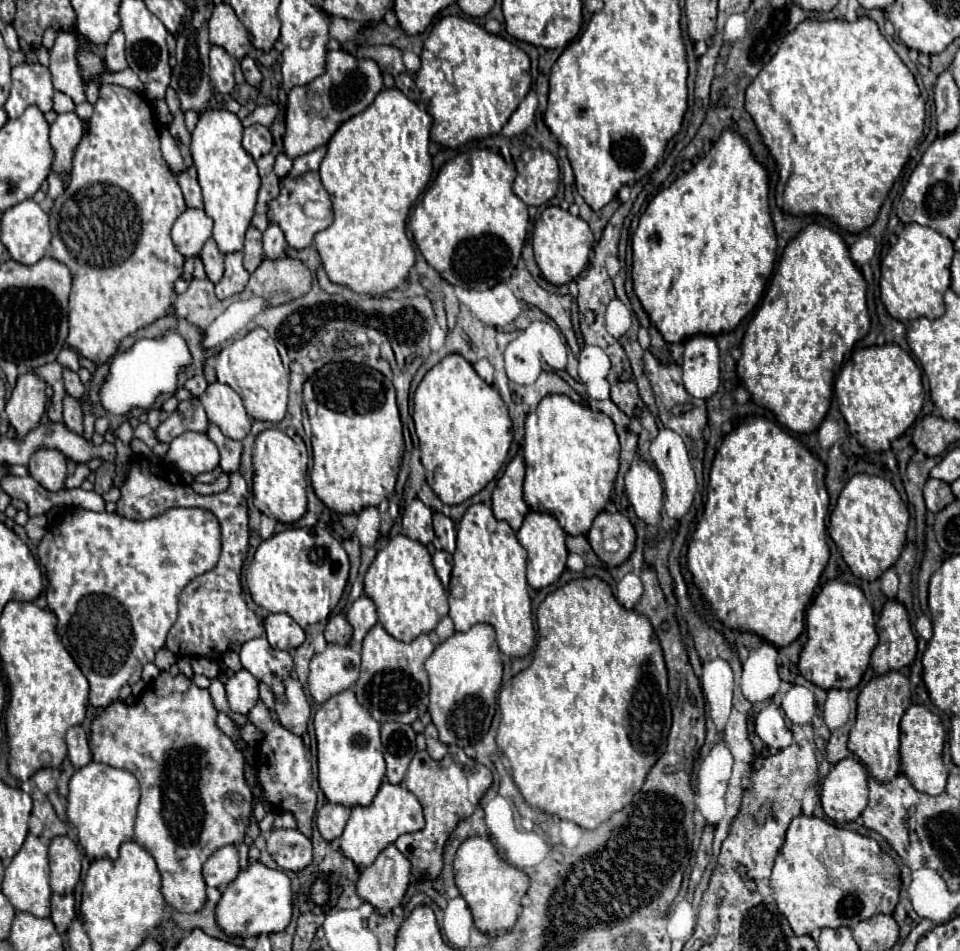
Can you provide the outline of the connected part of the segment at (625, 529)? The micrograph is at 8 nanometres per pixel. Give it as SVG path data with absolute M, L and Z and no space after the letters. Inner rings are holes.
M603 510L603 512L593 520L593 526L591 526L587 538L589 538L589 544L591 544L591 548L595 550L595 554L597 554L609 568L623 564L623 562L629 558L629 554L633 552L633 546L635 546L635 530L633 530L629 518L623 516L621 512L605 512L605 510ZM607 536L613 536L613 538L617 538L617 540L621 542L621 550L619 550L619 552L609 554L609 552L603 550L603 540L605 540Z

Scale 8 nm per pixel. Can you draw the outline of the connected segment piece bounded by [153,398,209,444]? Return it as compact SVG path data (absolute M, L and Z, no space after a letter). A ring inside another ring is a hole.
M193 398L187 402L179 402L177 410L165 422L161 422L153 434L159 442L169 444L173 438L177 438L179 434L183 434L187 430L207 432L207 424L209 422L207 422L201 402L197 398Z

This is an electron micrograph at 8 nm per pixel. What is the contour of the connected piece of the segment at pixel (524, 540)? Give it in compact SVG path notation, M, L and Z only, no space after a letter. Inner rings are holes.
M529 512L523 520L523 526L517 532L521 546L527 550L527 582L539 590L559 580L565 570L567 562L567 548L565 548L565 532L559 526L557 518L545 512Z

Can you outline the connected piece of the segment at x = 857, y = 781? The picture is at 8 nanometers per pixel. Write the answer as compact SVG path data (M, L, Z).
M855 758L837 762L821 786L821 806L833 822L853 822L867 806L867 770Z

